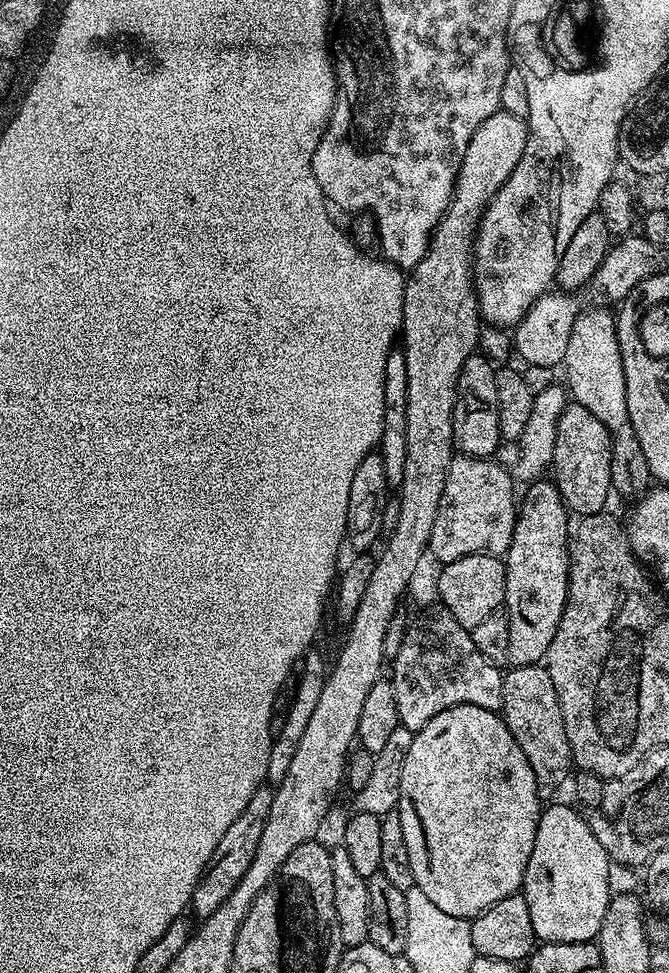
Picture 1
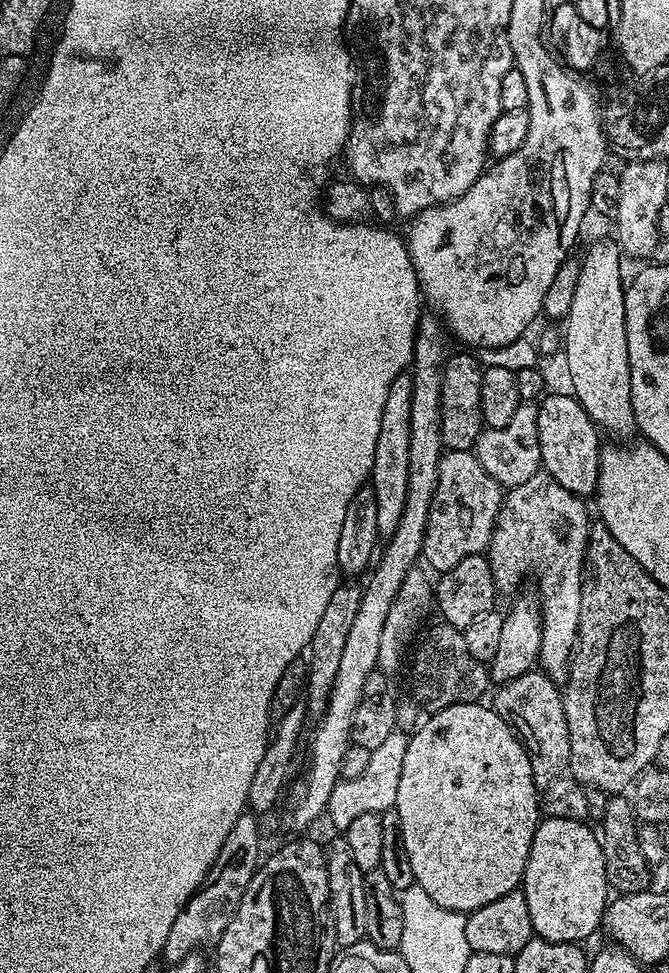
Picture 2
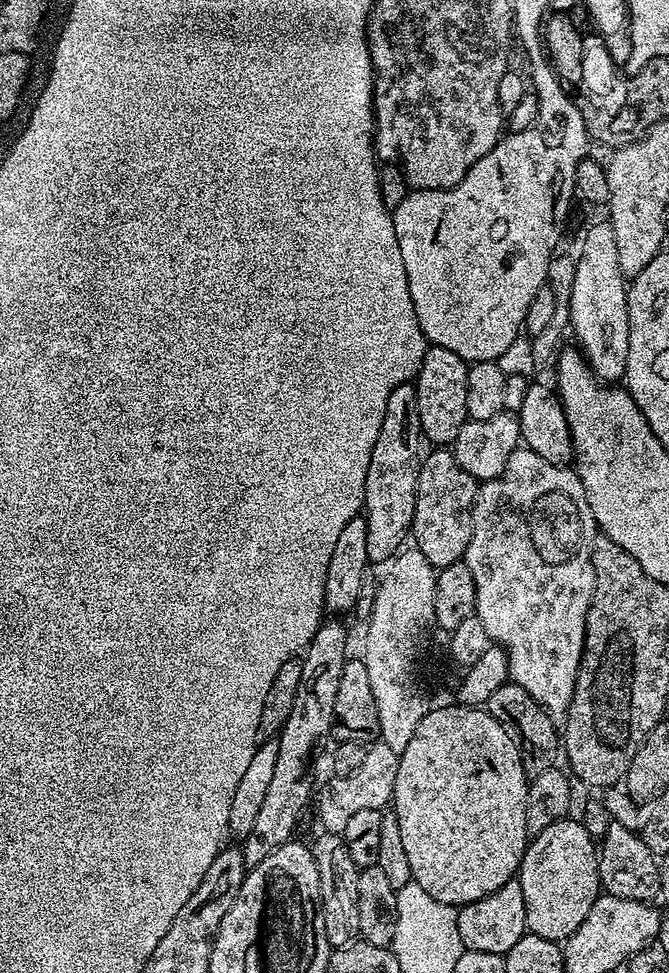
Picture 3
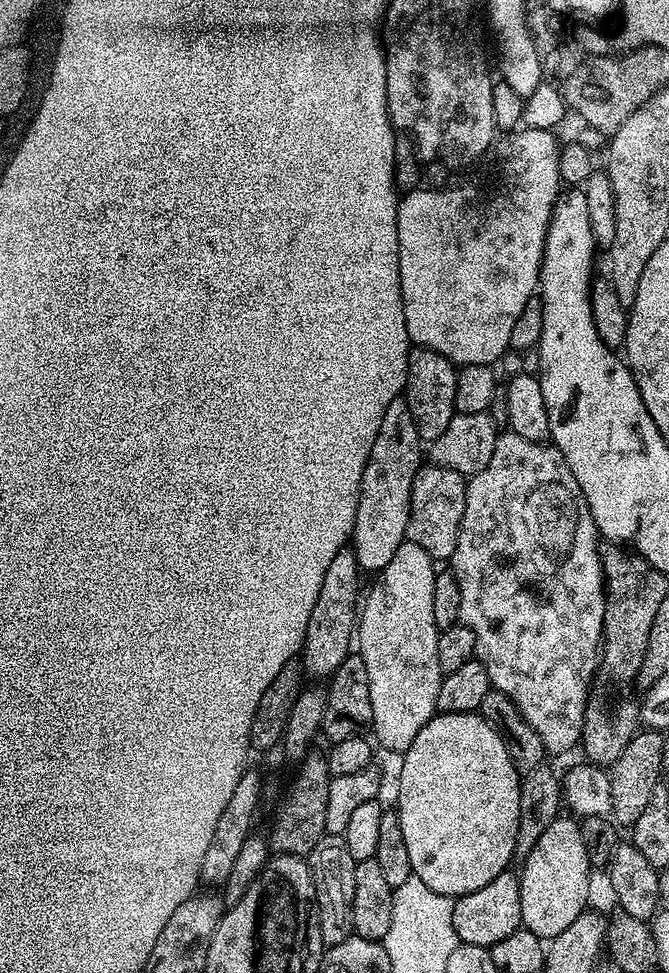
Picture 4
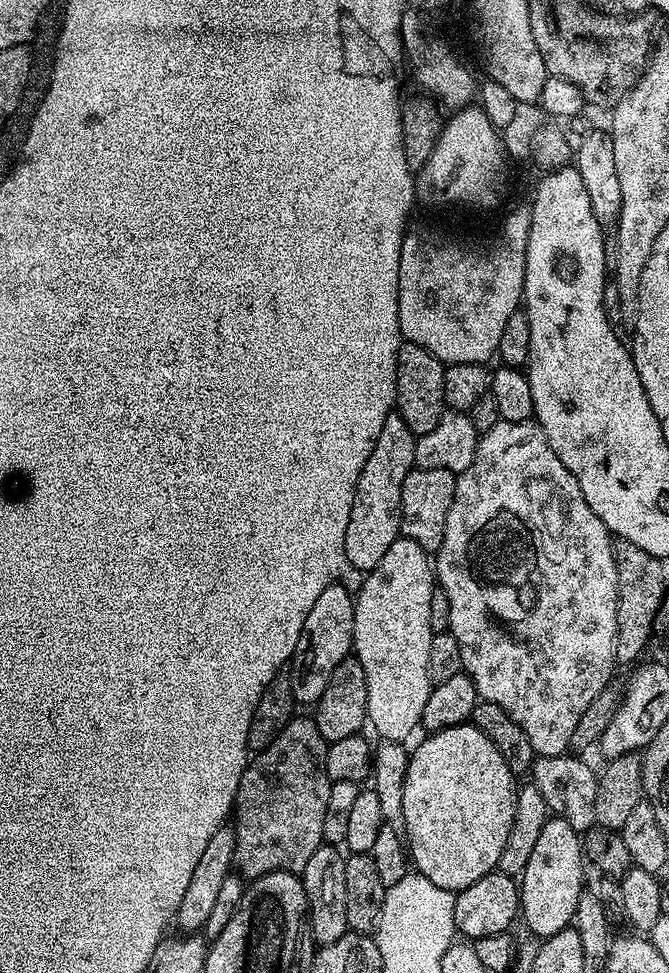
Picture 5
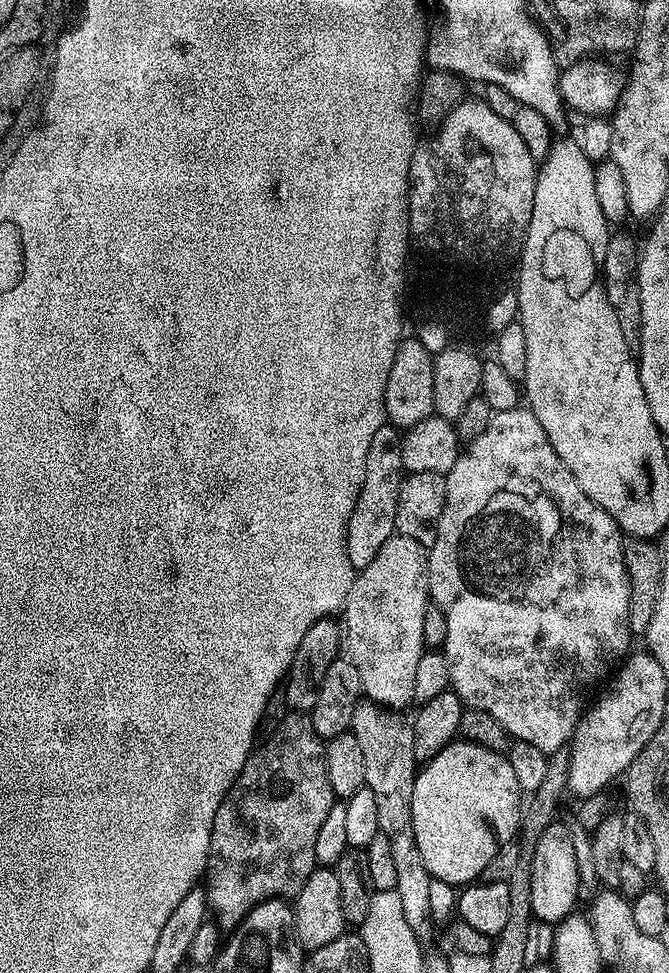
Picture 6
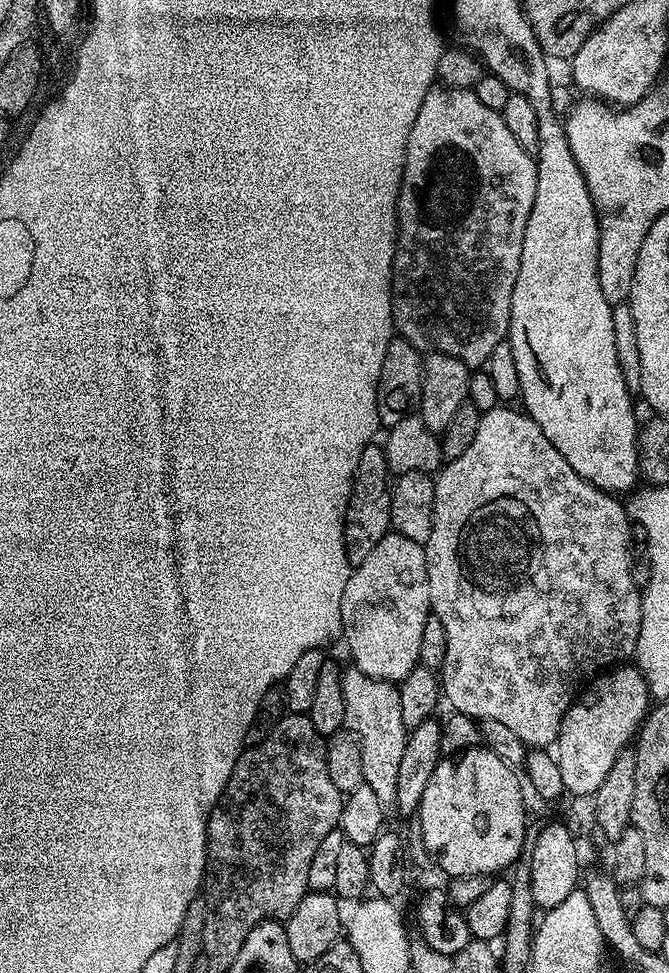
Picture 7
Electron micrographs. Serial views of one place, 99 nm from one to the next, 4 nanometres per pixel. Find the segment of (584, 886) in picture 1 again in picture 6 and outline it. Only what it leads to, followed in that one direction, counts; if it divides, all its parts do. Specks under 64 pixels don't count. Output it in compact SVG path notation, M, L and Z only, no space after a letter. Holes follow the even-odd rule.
M555 822L543 830L534 849L533 873L530 876L530 906L537 921L545 920L549 926L555 926L567 916L573 915L579 896L579 872L574 852L578 841L562 822Z

